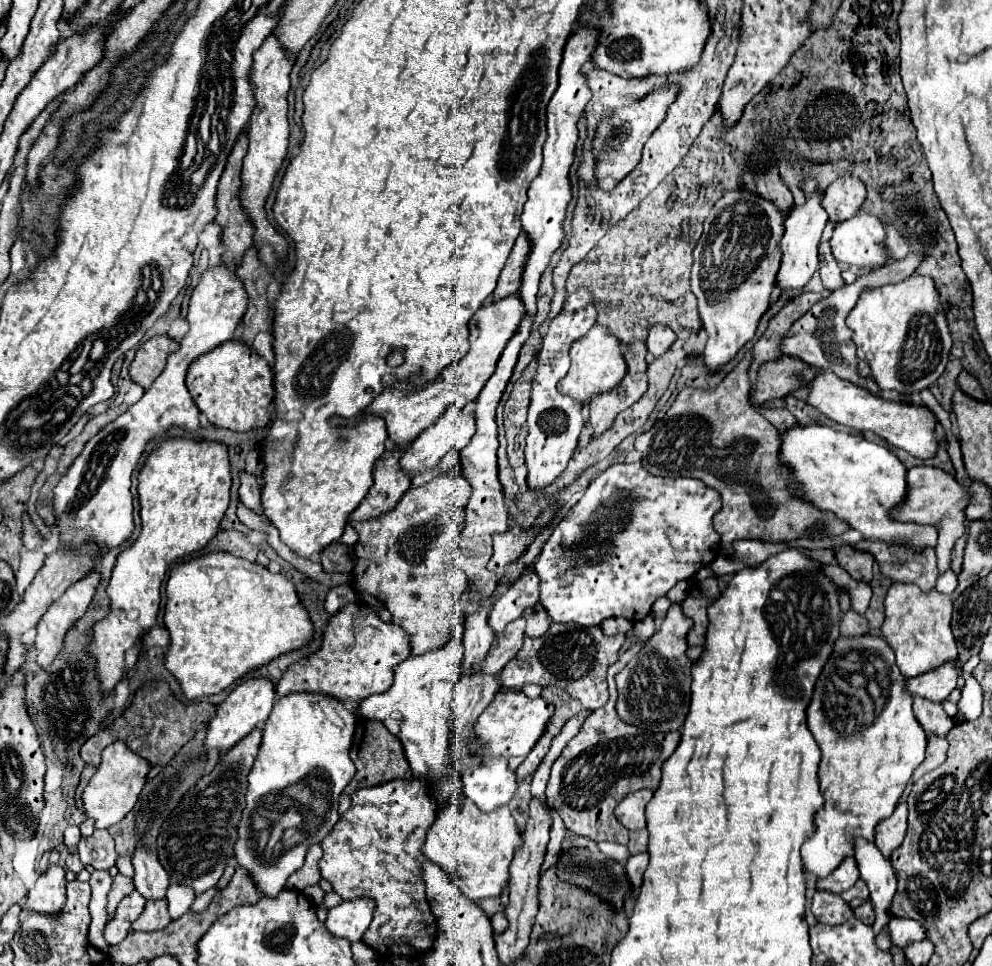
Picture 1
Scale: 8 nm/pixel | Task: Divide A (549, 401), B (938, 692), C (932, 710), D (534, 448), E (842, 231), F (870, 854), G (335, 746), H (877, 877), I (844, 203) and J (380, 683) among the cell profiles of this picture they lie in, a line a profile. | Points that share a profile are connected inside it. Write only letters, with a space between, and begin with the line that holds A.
A D
B
C
E
F H
G
I
J

